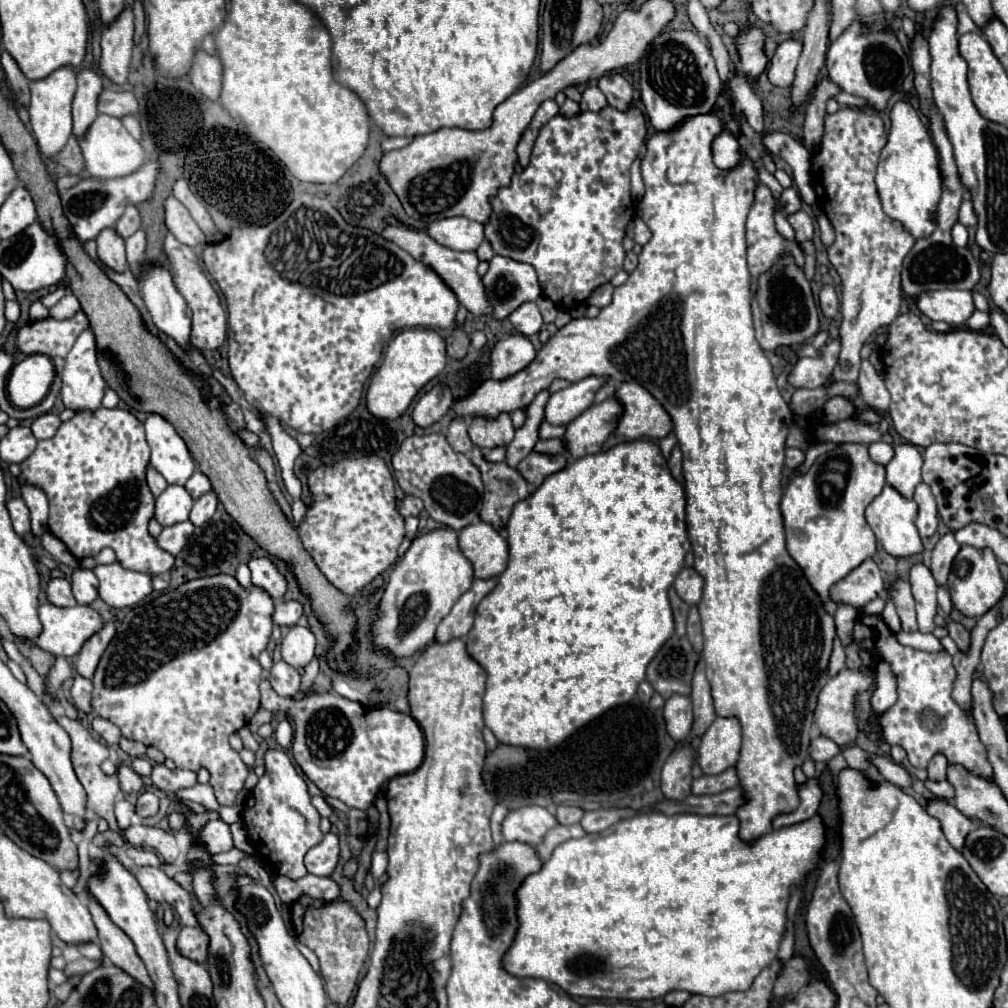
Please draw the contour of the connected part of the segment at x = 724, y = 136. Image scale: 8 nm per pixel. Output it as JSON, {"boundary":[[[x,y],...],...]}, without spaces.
{"boundary":[[[723,130],[721,134],[717,134],[713,138],[711,150],[713,150],[713,164],[719,170],[731,170],[731,168],[739,166],[741,160],[743,160],[741,146],[739,146],[737,138],[729,130]]]}

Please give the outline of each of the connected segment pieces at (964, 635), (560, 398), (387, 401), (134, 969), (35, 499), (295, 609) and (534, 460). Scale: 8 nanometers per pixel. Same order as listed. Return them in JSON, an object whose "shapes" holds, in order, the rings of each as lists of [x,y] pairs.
{"shapes":[[[[949,622],[949,636],[955,640],[955,644],[959,646],[959,650],[967,650],[969,648],[969,630],[963,626],[963,624],[959,624],[959,622]]],[[[589,376],[583,378],[569,388],[553,392],[547,406],[545,406],[545,422],[553,426],[567,426],[573,418],[585,412],[595,398],[595,392],[603,386],[607,378]]],[[[407,328],[401,330],[387,346],[385,356],[381,360],[381,366],[371,378],[369,390],[367,390],[367,408],[371,414],[379,418],[397,418],[401,416],[415,394],[433,380],[447,364],[445,354],[445,340],[431,328]]],[[[89,896],[87,906],[89,906],[89,912],[91,912],[93,922],[97,926],[103,956],[107,960],[111,960],[115,966],[119,966],[121,970],[125,970],[129,976],[137,978],[137,982],[145,982],[145,986],[153,988],[153,982],[149,982],[149,974],[145,970],[145,964],[141,962],[139,954],[135,952],[131,938],[119,926],[113,924],[113,920],[107,916],[103,906],[93,896]]],[[[25,484],[25,486],[21,486],[21,494],[23,494],[27,508],[31,510],[31,532],[33,532],[33,536],[43,536],[43,532],[47,530],[47,512],[49,512],[45,492],[35,488],[35,486]]],[[[277,602],[273,612],[273,624],[277,626],[295,626],[303,616],[303,606],[299,602]]],[[[531,452],[529,456],[525,456],[517,470],[521,472],[521,476],[531,482],[533,486],[541,486],[541,482],[557,472],[557,470],[563,470],[567,466],[567,458],[565,454],[541,454],[541,452]]]]}

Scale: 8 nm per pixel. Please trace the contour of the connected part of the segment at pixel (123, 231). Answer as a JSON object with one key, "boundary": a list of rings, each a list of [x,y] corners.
{"boundary":[[[127,206],[125,214],[121,216],[121,222],[117,222],[115,232],[125,240],[125,238],[129,238],[131,234],[135,234],[139,228],[141,228],[141,218],[139,218],[137,208],[135,208],[135,206]]]}

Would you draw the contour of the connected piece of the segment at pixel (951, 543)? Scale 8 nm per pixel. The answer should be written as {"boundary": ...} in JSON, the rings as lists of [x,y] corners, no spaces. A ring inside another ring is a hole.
{"boundary":[[[947,532],[933,548],[933,560],[931,560],[931,572],[933,572],[933,578],[937,580],[939,586],[945,586],[947,584],[947,576],[949,576],[949,570],[951,570],[951,562],[955,558],[955,554],[959,552],[959,544],[953,536],[953,532]]]}

